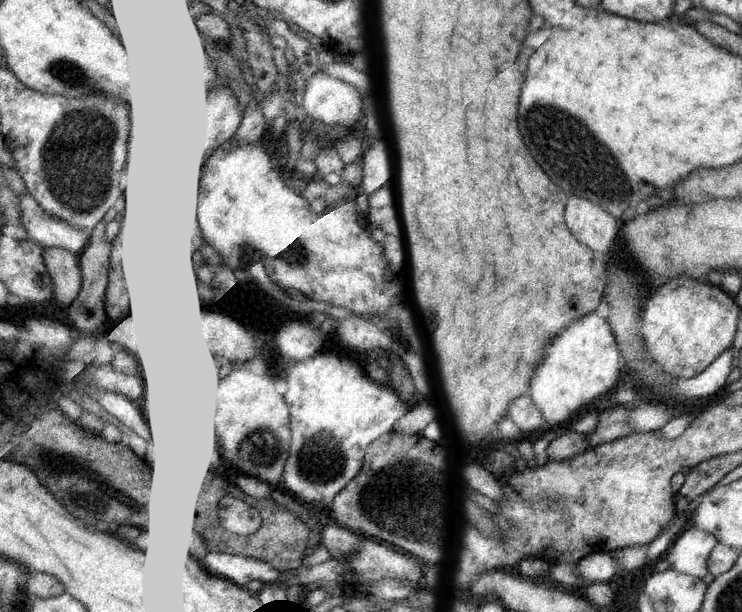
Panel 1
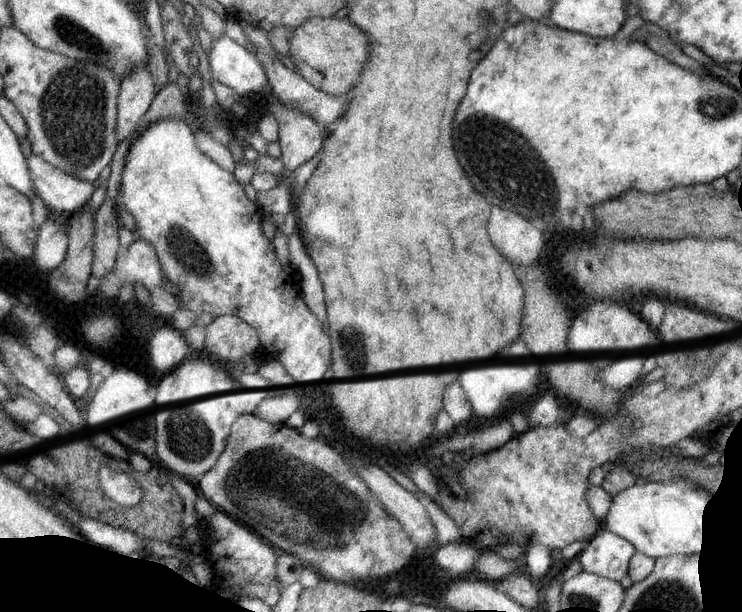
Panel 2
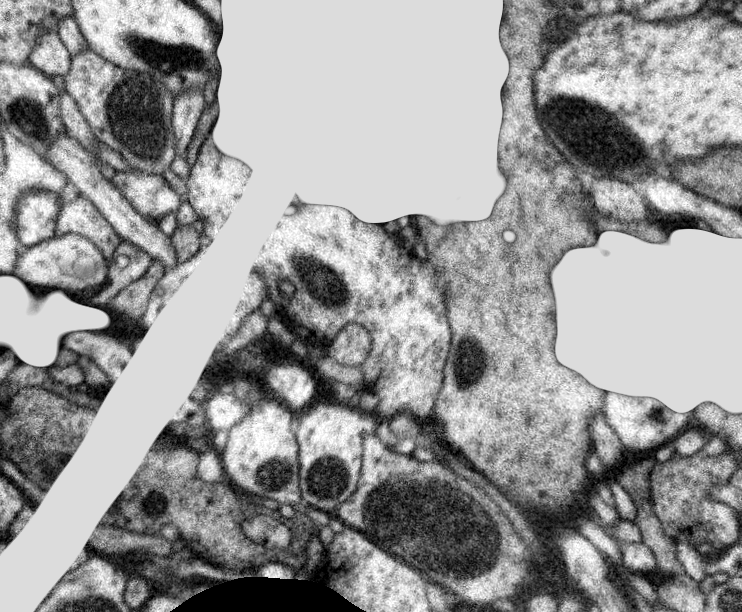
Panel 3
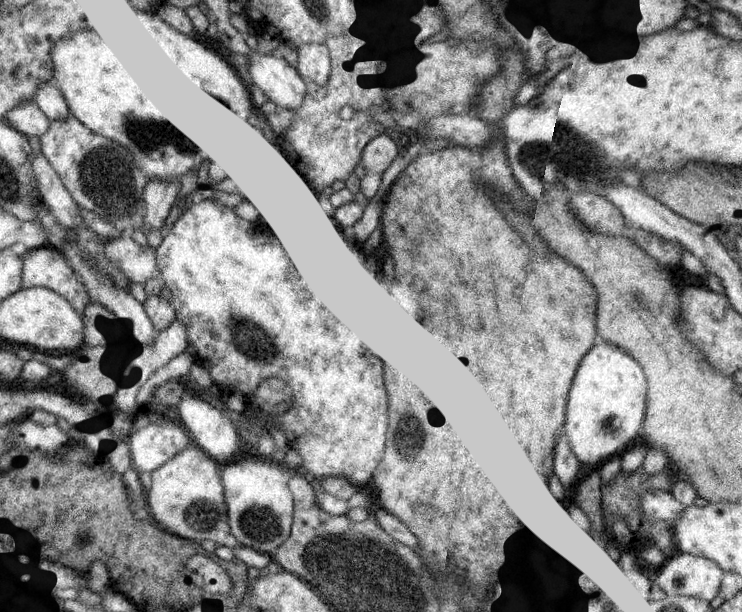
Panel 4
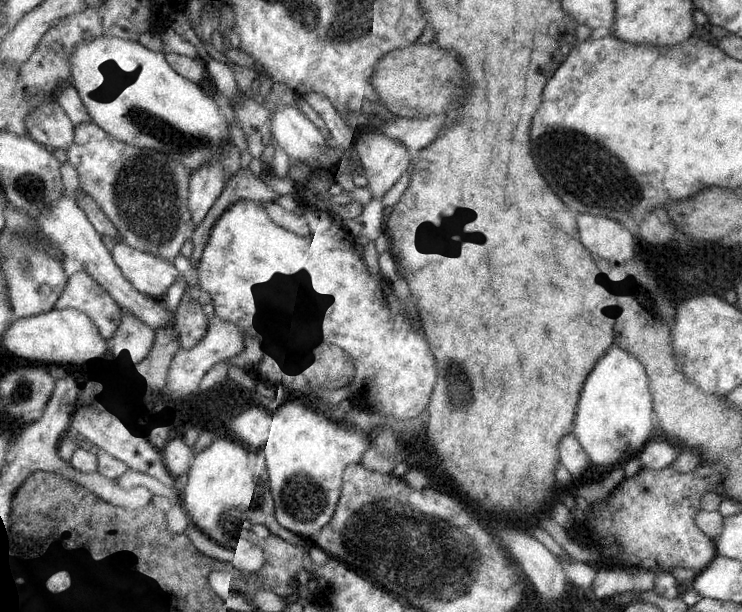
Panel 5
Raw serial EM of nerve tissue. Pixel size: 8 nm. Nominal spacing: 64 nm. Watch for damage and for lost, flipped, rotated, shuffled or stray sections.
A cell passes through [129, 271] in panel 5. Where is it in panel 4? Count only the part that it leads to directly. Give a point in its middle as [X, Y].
[139, 264]

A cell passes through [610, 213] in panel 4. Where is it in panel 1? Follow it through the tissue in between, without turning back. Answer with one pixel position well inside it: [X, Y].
[597, 229]

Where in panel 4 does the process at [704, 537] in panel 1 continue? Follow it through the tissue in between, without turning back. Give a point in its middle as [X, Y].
[683, 575]

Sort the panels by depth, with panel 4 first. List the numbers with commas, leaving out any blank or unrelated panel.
4, 3, 5, 2, 1

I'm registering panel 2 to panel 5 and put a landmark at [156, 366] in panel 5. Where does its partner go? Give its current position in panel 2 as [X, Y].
[66, 286]

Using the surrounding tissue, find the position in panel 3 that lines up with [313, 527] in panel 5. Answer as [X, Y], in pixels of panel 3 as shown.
[336, 502]

